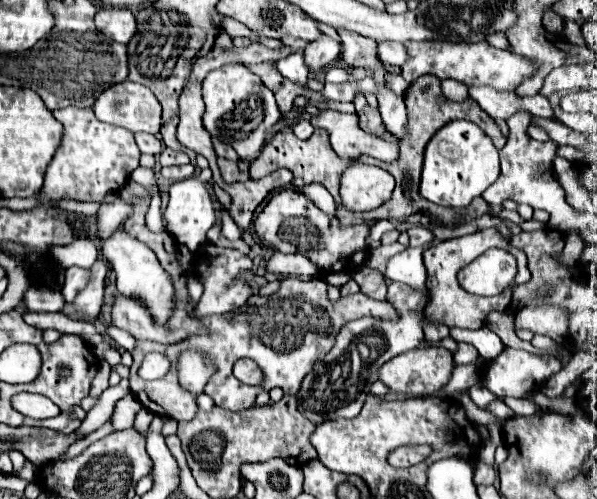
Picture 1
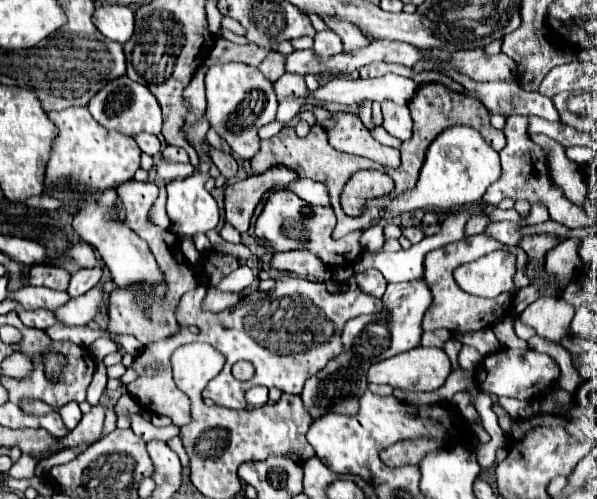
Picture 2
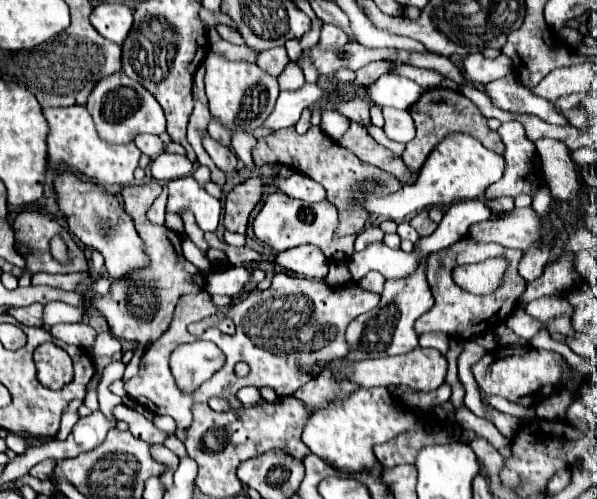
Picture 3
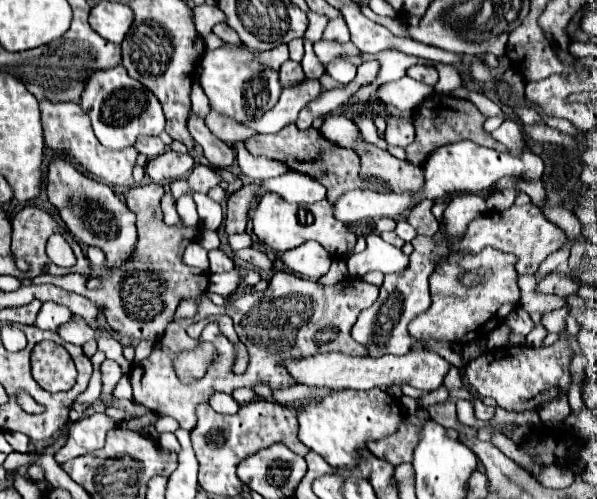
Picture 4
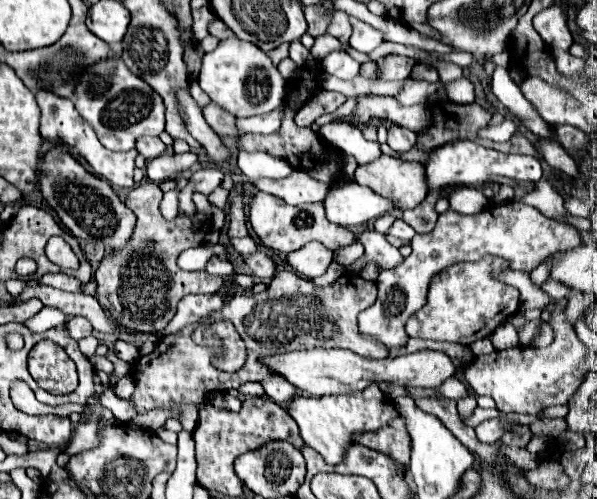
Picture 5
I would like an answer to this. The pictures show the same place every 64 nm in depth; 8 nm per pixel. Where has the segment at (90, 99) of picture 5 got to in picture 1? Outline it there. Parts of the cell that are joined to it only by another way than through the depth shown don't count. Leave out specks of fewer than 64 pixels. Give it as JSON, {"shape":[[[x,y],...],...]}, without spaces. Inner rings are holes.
{"shape":[[[130,80],[108,88],[94,104],[98,120],[130,132],[156,134],[160,130],[160,112],[162,108],[156,96],[146,86]]]}

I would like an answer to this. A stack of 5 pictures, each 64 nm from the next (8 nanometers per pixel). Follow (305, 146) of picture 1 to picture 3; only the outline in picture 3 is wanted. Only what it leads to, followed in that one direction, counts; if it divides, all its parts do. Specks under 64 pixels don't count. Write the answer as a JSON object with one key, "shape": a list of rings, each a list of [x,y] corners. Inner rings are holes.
{"shape":[[[428,88],[418,102],[414,102],[410,106],[410,114],[416,114],[416,138],[412,142],[406,144],[406,150],[402,154],[404,164],[408,168],[410,174],[418,172],[422,168],[422,162],[428,158],[430,150],[450,132],[468,132],[472,136],[476,136],[484,146],[488,146],[494,152],[504,152],[504,144],[498,136],[496,130],[490,130],[486,124],[486,116],[480,118],[480,110],[462,94],[458,94],[456,90],[450,88]],[[314,126],[308,130],[308,134],[300,136],[296,134],[294,128],[282,128],[278,132],[274,132],[268,138],[258,138],[258,144],[252,150],[254,154],[254,164],[262,166],[262,164],[284,164],[296,172],[302,172],[304,176],[320,182],[326,192],[328,192],[328,202],[332,202],[338,208],[338,230],[336,230],[336,238],[340,236],[348,236],[348,234],[360,234],[370,218],[370,214],[366,212],[348,212],[348,202],[354,194],[354,190],[358,188],[360,180],[364,180],[366,176],[378,176],[380,180],[384,180],[384,188],[378,190],[376,194],[394,194],[398,192],[404,182],[396,182],[396,178],[372,164],[362,162],[360,158],[356,158],[352,152],[342,150],[340,146],[336,146],[328,136],[324,136],[324,132]]]}

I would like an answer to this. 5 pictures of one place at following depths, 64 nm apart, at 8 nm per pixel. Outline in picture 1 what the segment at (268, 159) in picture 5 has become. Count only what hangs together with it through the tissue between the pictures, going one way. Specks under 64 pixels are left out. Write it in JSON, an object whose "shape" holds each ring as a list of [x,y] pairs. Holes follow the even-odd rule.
{"shape":[[[224,64],[218,70],[208,72],[202,82],[202,96],[206,104],[202,116],[204,128],[224,144],[230,144],[238,152],[240,160],[254,160],[264,146],[266,130],[280,120],[274,94],[262,84],[260,76],[242,64]]]}

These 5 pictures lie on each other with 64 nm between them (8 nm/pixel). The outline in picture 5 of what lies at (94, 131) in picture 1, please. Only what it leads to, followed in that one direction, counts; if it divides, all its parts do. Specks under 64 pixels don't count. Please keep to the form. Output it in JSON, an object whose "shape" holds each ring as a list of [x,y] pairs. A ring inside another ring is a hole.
{"shape":[[[40,90],[36,94],[36,100],[38,100],[38,106],[42,110],[42,116],[40,116],[40,132],[42,132],[42,136],[48,142],[58,144],[58,146],[66,146],[66,144],[72,146],[76,150],[76,154],[82,156],[88,162],[88,166],[94,170],[94,174],[98,178],[104,178],[108,184],[120,186],[120,188],[132,188],[134,186],[134,182],[132,182],[132,170],[134,170],[134,158],[138,156],[136,150],[128,150],[128,152],[112,152],[112,150],[106,150],[98,142],[92,126],[76,112],[72,100],[58,98],[52,92],[44,92],[44,90]]]}

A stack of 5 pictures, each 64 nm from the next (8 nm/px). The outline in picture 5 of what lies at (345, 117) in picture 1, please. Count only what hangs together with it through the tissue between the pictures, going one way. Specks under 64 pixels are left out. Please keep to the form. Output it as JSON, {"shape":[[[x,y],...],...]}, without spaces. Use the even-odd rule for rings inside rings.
{"shape":[[[380,154],[370,164],[360,166],[356,170],[356,182],[384,198],[396,200],[400,210],[416,208],[428,194],[424,166],[418,162],[402,162],[388,154]]]}

